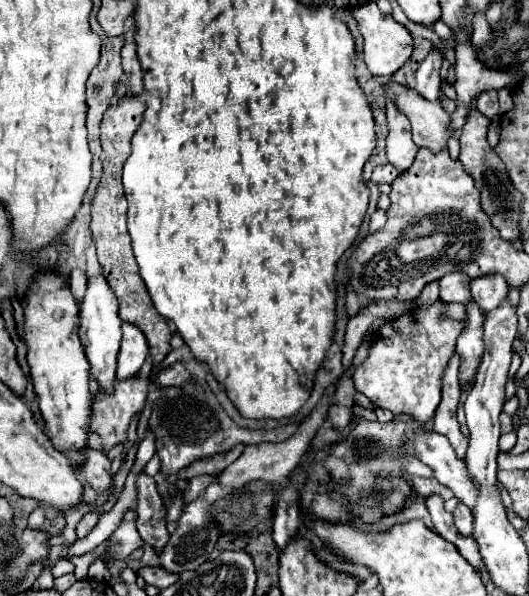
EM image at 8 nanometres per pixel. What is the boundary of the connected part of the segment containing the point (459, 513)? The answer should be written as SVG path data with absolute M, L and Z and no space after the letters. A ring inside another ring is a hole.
M459 505L455 511L453 511L453 517L455 517L455 527L463 533L463 535L471 535L473 533L473 515L471 515L471 509L467 505Z

